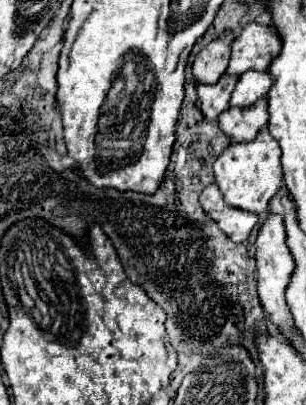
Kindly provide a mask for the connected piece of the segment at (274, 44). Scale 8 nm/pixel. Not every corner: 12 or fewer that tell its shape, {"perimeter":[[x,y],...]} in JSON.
{"perimeter":[[249,23],[233,41],[227,73],[267,71],[281,49],[273,25]]}

